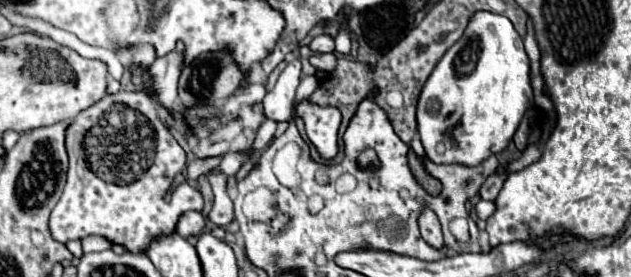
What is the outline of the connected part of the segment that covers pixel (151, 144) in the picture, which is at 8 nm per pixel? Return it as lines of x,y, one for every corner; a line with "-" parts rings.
177,44
175,52
153,62
149,90
107,94
71,122
67,128
67,184
49,220
55,240
69,242
95,234
107,238
111,244
125,246
129,252
145,252
153,238
175,232
175,224
183,212
203,208
203,204
195,204
193,200
187,204
165,202
175,176
187,164
185,150
165,128
159,112
177,100
177,80
183,68
181,52
183,44

